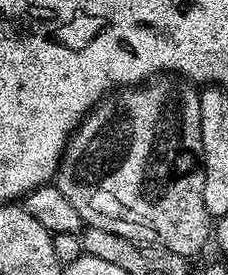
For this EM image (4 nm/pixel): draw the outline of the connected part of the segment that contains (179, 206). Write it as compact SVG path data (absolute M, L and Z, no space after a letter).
M165 74L160 78L154 78L144 84L136 86L130 86L127 88L119 88L109 93L109 95L103 97L97 105L93 107L90 112L85 116L85 119L78 124L73 135L70 136L69 140L65 144L65 153L61 155L61 162L57 166L57 175L55 177L55 183L57 189L63 194L63 198L67 198L67 202L71 202L71 206L75 206L75 210L79 210L79 218L90 228L98 228L99 230L111 230L111 234L119 234L123 238L128 240L138 240L140 244L158 244L160 248L166 248L171 250L175 254L184 256L186 258L193 258L193 255L204 246L205 243L210 243L211 240L211 217L207 206L203 202L203 178L205 177L205 161L202 160L201 155L203 154L203 134L201 133L201 115L199 114L199 106L201 105L201 97L198 89L194 87L190 81L184 78L174 78L172 75Z

